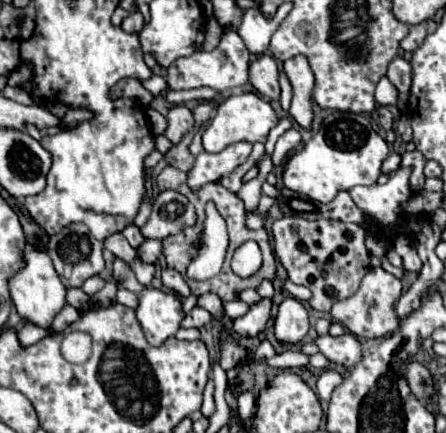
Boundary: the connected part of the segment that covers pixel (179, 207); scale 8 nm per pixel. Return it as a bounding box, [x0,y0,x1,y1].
[141,190,195,240]

